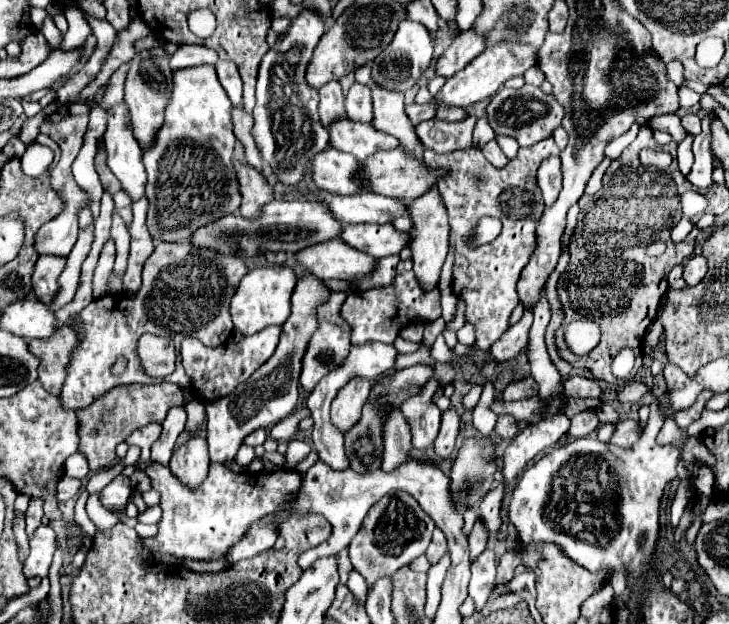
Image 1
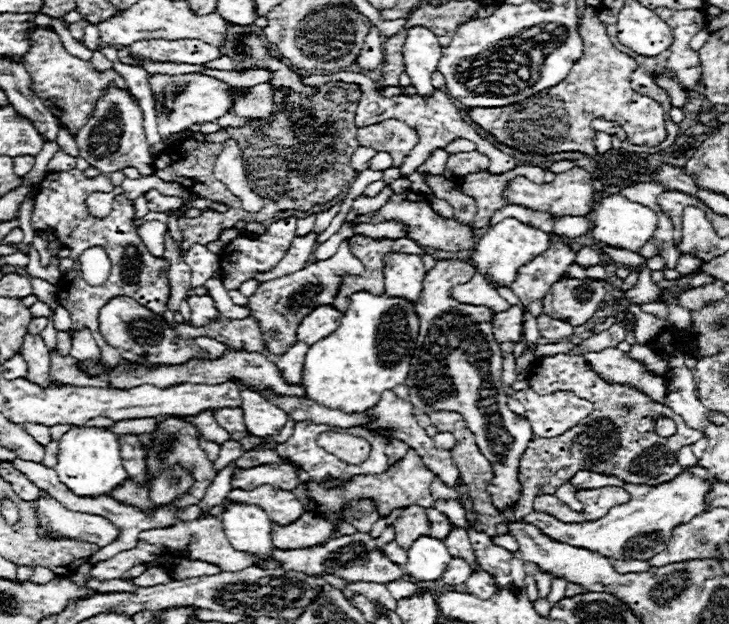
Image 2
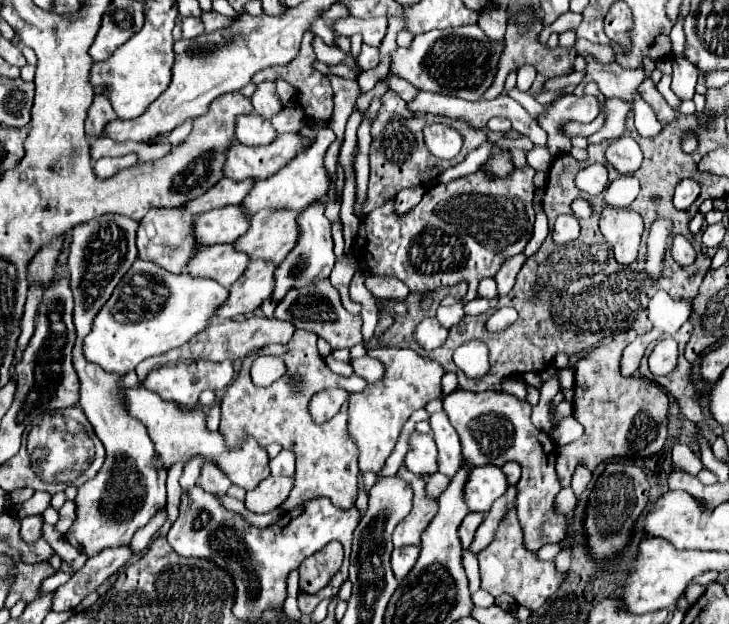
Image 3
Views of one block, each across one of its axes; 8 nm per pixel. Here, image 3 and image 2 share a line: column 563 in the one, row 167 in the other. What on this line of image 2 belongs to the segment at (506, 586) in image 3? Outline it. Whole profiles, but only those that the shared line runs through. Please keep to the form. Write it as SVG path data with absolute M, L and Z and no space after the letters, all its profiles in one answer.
M576 166L572 170L566 170L562 174L556 174L556 178L550 184L534 184L526 178L514 178L512 182L506 184L504 196L508 198L510 204L520 204L530 210L538 212L548 212L554 216L586 216L594 208L594 186L592 186L592 176Z

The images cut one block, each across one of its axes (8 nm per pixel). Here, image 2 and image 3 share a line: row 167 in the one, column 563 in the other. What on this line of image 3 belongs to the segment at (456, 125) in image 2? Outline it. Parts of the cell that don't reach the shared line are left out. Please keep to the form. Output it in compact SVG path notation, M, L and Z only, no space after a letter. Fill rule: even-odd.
M560 402L558 406L556 406L556 410L554 410L554 420L556 420L556 424L558 422L562 422L564 418L568 418L568 416L572 416L574 414L574 406L570 404L570 402ZM562 488L558 492L554 510L558 510L558 514L568 514L568 512L572 512L574 506L576 506L576 496L574 496L572 488Z

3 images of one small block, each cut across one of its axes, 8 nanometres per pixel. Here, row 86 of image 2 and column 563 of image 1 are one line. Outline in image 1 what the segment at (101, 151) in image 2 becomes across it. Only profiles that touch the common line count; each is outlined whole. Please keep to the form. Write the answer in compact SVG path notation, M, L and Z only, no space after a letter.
M524 84L520 90L512 90L512 88L498 90L498 94L494 94L492 102L488 104L486 114L496 134L516 138L520 146L532 146L552 136L552 132L562 124L564 108L558 100L554 100L550 94L544 94L538 86Z

